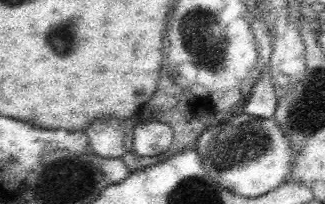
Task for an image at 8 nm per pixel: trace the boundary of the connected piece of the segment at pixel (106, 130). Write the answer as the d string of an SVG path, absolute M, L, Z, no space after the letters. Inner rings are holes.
M117 117L95 121L84 130L88 137L89 150L106 158L122 158L125 153L125 129Z

